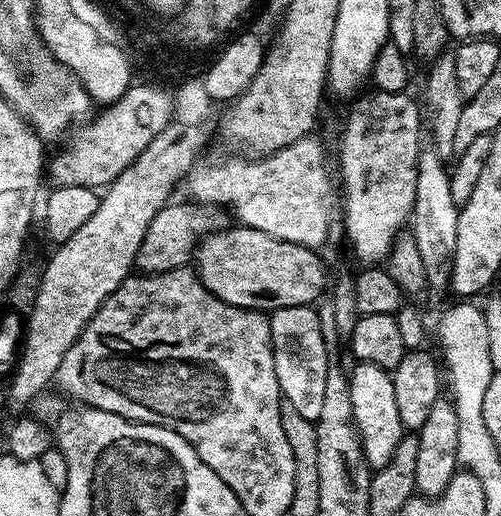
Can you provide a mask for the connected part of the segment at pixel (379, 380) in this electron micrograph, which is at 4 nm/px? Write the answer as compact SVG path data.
M366 361L358 363L349 374L351 407L355 411L357 433L361 437L365 462L373 471L382 469L391 455L395 455L395 447L399 447L403 436L392 381L390 370Z

